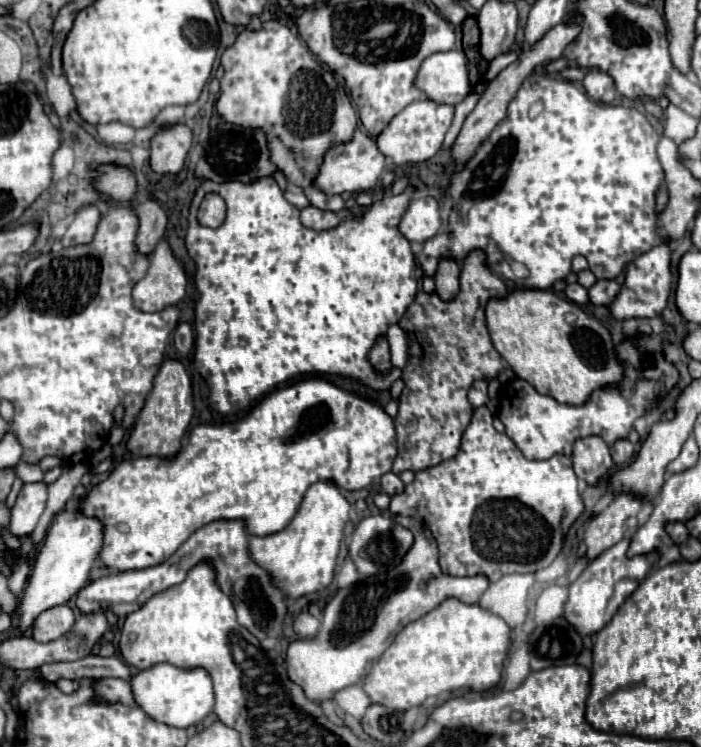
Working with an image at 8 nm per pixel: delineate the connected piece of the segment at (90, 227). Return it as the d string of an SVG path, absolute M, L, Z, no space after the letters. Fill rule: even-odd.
M84 206L76 212L74 222L68 226L66 234L62 236L62 246L76 246L76 244L90 244L100 222L100 210L96 206Z

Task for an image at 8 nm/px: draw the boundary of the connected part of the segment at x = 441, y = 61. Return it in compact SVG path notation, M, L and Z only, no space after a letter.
M462 50L438 52L426 58L416 76L416 86L438 104L456 106L470 92L466 54Z

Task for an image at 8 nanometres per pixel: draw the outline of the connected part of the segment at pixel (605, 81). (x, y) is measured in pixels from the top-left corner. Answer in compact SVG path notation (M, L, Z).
M590 70L584 78L584 88L586 88L588 96L594 98L596 102L610 104L616 98L614 80L602 70Z

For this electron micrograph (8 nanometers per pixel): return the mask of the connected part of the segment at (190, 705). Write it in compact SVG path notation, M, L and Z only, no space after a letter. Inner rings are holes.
M156 664L148 670L140 670L130 680L138 706L154 720L176 728L188 728L200 724L214 708L212 678L204 668L178 668L172 664Z

